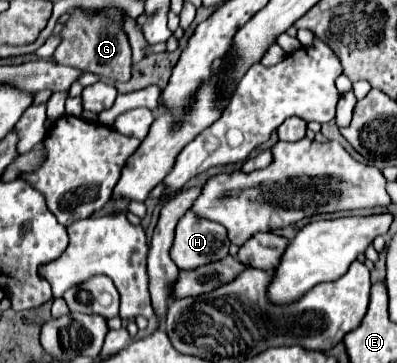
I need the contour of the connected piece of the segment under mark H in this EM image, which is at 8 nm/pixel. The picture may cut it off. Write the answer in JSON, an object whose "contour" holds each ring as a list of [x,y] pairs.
{"contour":[[[187,211],[175,229],[171,259],[181,271],[197,269],[211,261],[223,259],[229,253],[227,231],[213,221],[199,219]]]}

